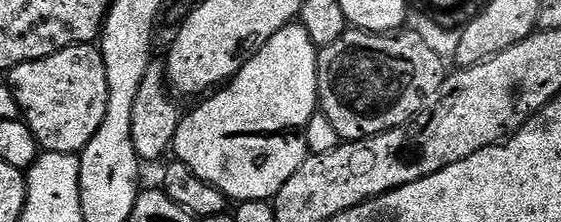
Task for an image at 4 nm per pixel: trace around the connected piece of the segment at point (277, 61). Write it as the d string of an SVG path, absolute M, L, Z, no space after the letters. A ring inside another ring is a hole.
M298 22L286 24L273 34L273 38L269 38L269 42L265 42L265 46L261 46L261 50L257 50L257 54L253 54L253 58L249 58L249 62L243 64L237 75L211 94L216 96L208 95L208 100L200 108L180 119L173 145L174 159L189 166L197 178L225 193L228 201L271 200L283 183L297 174L309 155L307 123L317 114L318 65L319 52L303 25Z

